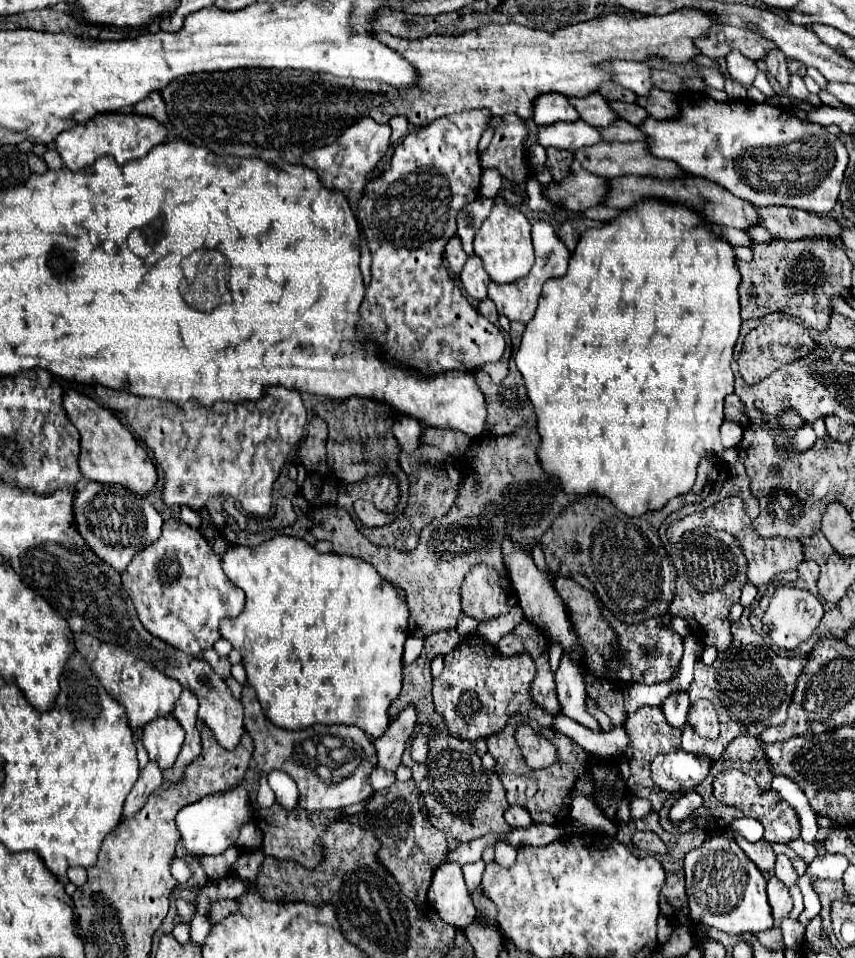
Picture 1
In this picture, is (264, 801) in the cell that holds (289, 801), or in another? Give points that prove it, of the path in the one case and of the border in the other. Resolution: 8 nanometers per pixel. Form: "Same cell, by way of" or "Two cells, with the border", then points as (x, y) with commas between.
Two cells, with the border (266, 774), (268, 785), (271, 787), (271, 790), (273, 790), (273, 792), (275, 793), (276, 803)

